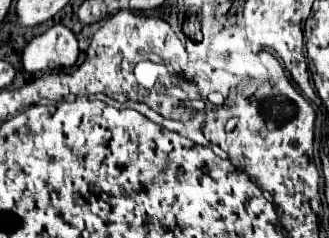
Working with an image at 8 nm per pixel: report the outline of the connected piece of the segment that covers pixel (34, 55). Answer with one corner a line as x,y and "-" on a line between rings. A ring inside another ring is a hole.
58,24
28,42
22,52
22,64
30,74
68,70
76,64
78,54
80,50
74,32

